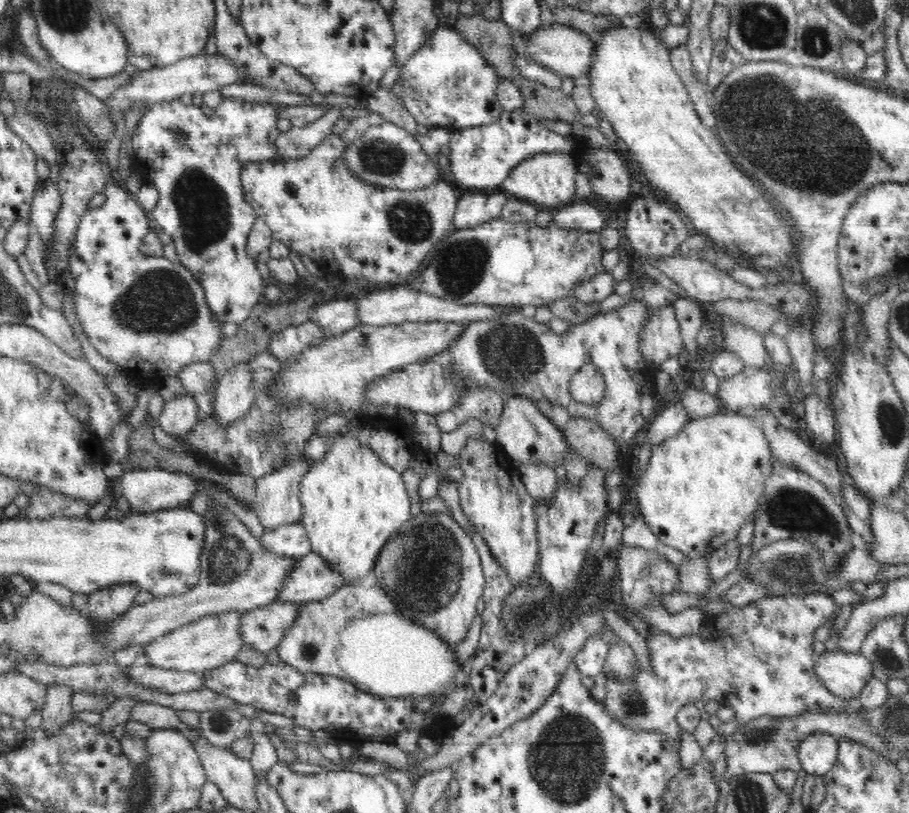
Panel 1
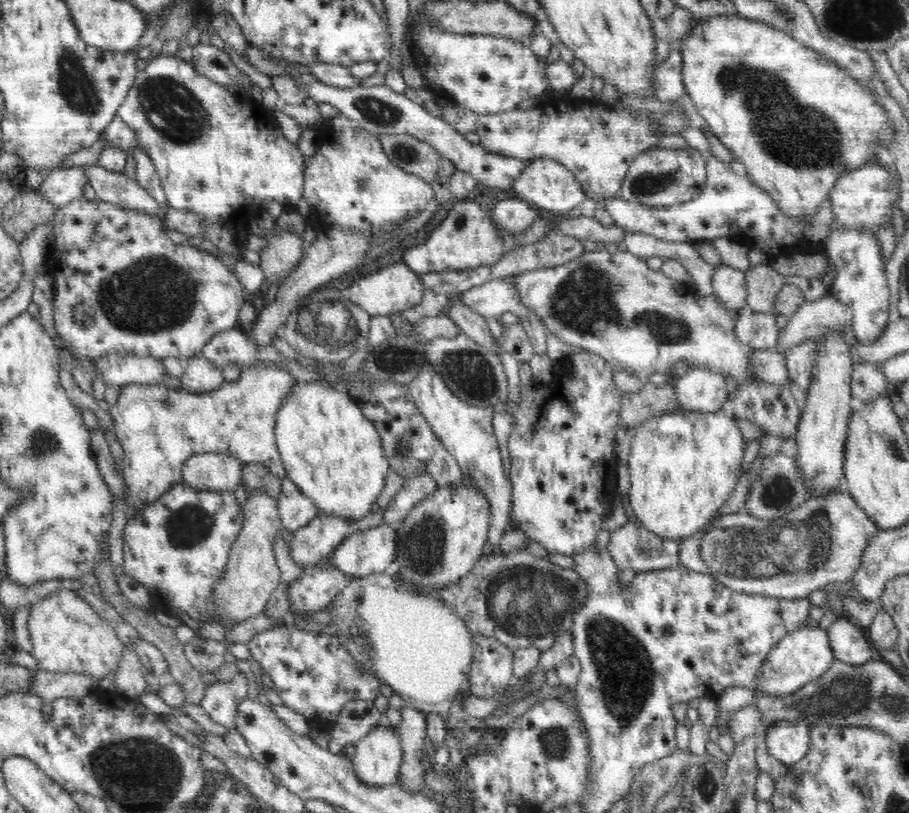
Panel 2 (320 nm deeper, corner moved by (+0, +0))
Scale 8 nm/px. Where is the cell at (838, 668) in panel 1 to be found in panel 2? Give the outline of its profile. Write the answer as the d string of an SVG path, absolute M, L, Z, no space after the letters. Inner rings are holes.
M802 627L793 630L780 639L777 645L766 655L761 666L761 673L757 676L759 696L784 696L801 689L808 682L821 677L828 670L832 661L836 659L829 643L829 635L820 627Z

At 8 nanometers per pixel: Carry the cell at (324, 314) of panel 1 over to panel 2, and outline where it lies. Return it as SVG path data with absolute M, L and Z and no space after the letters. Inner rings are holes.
M396 262L383 267L377 272L373 272L361 279L354 281L351 287L351 301L361 306L368 315L390 316L394 312L411 310L419 306L424 298L424 283L419 274L412 270L406 263Z

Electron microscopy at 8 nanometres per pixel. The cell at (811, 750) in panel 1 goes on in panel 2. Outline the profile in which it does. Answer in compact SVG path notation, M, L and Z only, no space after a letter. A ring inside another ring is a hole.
M778 721L770 725L765 734L764 748L784 764L798 762L809 747L809 725L798 721Z

